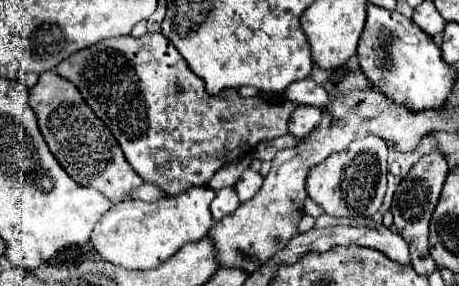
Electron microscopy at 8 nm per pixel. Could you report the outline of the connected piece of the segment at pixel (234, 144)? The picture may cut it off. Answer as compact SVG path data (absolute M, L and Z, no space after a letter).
M145 34L141 38L119 36L103 40L69 56L55 68L55 72L79 88L85 102L117 138L133 170L137 170L145 182L157 184L169 196L181 194L191 186L205 186L219 168L233 162L233 158L241 158L245 150L253 150L263 140L285 136L289 118L297 108L297 104L291 100L273 104L259 96L241 98L237 90L227 90L217 96L207 94L203 80L187 66L183 56L163 34Z

